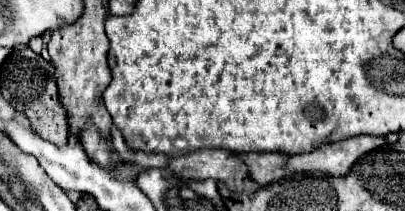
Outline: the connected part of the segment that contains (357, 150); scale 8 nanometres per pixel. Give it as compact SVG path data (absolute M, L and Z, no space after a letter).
M354 136L350 140L320 146L318 150L308 154L290 156L288 168L294 172L320 170L332 176L346 176L358 158L362 158L366 152L372 152L384 144L386 144L384 138Z

